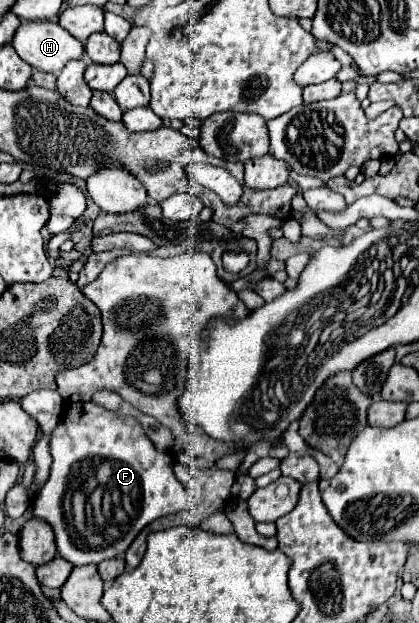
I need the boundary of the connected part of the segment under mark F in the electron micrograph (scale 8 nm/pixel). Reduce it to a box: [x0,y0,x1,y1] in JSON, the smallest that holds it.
[32,402,186,566]

